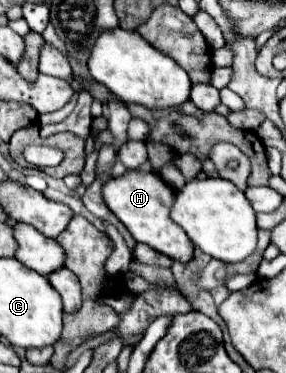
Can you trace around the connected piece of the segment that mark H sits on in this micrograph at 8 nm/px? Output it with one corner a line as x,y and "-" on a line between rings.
125,171
123,175
113,177
103,185
101,197
103,197
103,203
109,207
109,211
127,227
127,231
131,233
131,237
137,243
145,243
151,249
165,253
167,257
173,257
181,263
185,263
193,257
191,239
169,217
169,209
175,201
175,191
157,173
153,173
153,171
149,171
149,173

